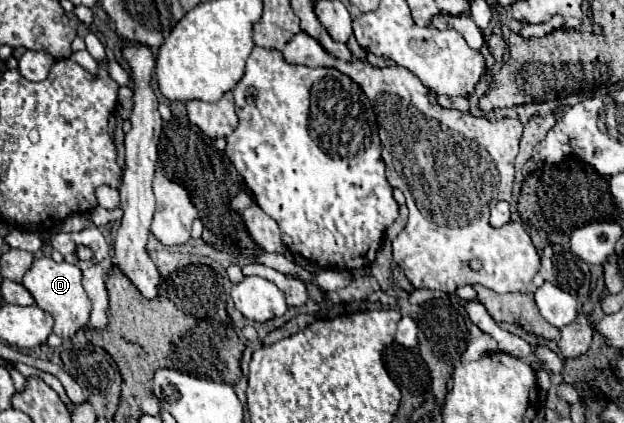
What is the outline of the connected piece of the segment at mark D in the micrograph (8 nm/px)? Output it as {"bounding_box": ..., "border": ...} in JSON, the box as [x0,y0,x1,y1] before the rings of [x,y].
{"bounding_box":[22,257,92,339],"border":[[[52,257],[34,259],[30,271],[24,275],[22,285],[30,291],[36,305],[54,317],[54,333],[62,339],[72,339],[90,321],[92,305],[82,287],[82,271],[70,263],[56,263]]]}

